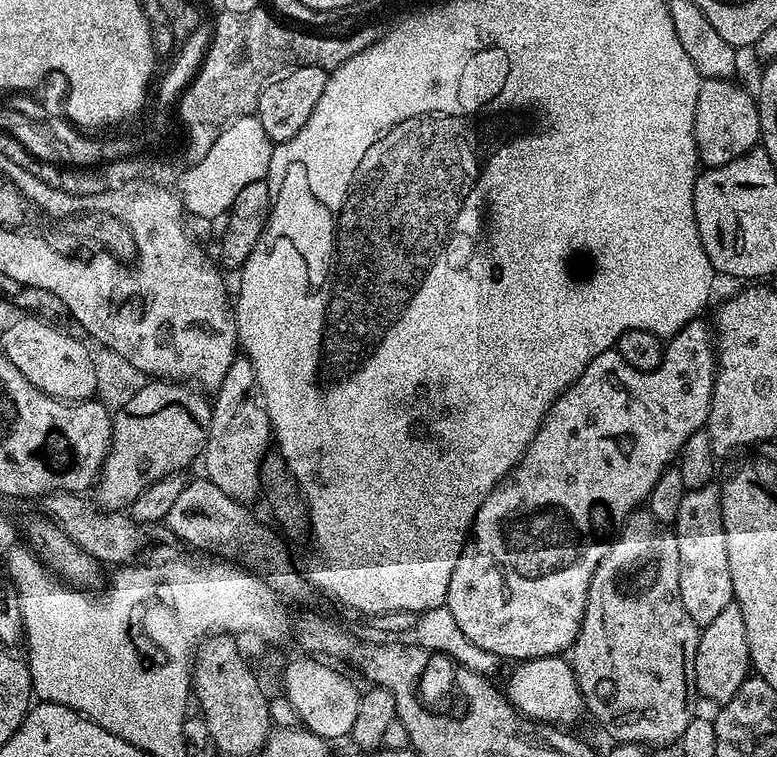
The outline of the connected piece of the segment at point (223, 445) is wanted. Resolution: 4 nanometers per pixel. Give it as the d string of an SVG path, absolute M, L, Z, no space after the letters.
M237 355L236 360L230 362L226 378L215 389L211 405L212 421L202 453L203 475L230 498L251 502L261 491L260 463L270 451L270 425L260 398L260 387L256 384L254 366L247 355Z

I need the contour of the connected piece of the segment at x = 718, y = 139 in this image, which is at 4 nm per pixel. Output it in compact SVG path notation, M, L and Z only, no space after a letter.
M701 79L698 90L698 104L694 110L694 142L696 152L700 156L700 164L704 168L717 168L726 162L734 162L734 158L742 158L752 148L761 143L760 109L756 106L753 93L739 88L732 80Z

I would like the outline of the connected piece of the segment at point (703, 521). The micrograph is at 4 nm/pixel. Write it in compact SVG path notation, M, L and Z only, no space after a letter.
M705 486L685 491L682 506L674 521L674 531L678 542L680 559L680 577L678 590L686 614L703 630L726 606L734 602L732 583L730 582L730 558L726 554L726 530L722 522L720 489Z

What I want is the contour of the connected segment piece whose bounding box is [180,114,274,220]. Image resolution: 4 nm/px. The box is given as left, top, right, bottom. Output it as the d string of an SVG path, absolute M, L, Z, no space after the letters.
M255 114L240 116L237 120L225 124L222 134L207 145L205 152L208 153L193 166L192 180L180 180L187 215L201 216L204 220L212 220L220 215L223 217L231 209L234 198L238 198L243 187L267 177L273 147Z

